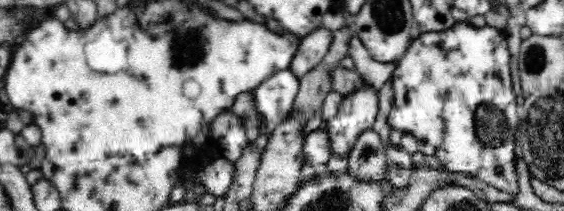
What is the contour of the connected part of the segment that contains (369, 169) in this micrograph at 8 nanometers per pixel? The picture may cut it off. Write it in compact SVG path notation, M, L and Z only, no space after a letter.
M372 128L359 136L348 156L347 174L358 182L383 184L386 179L388 162L385 145L379 133Z

